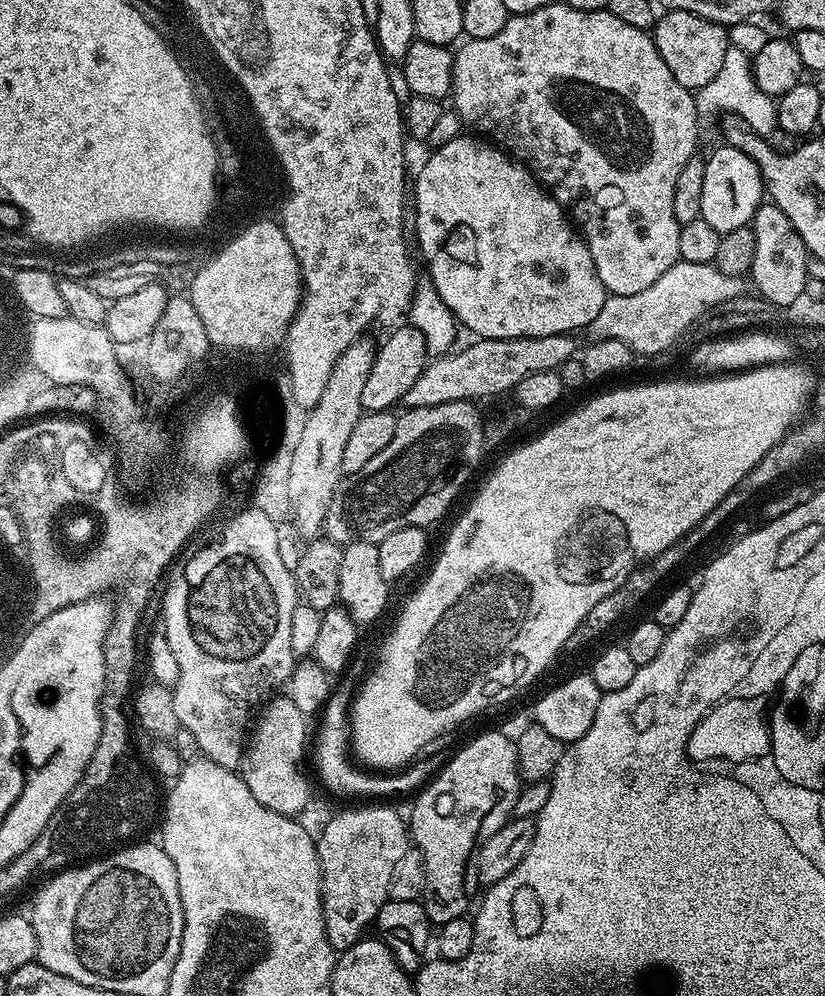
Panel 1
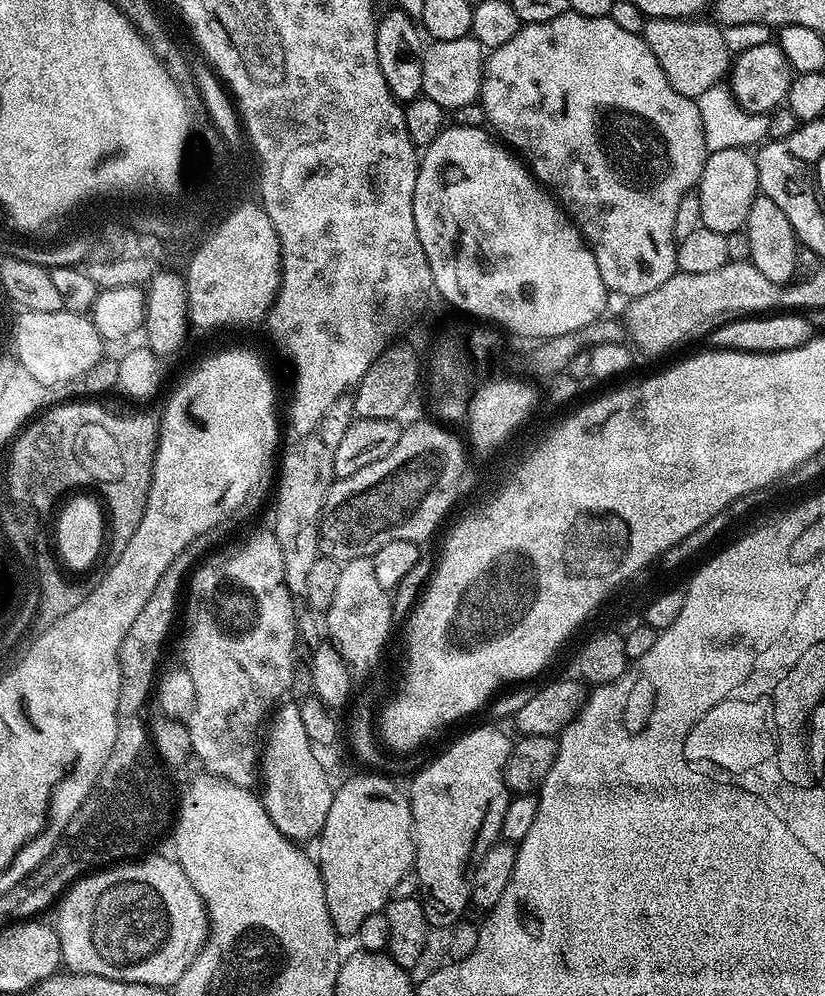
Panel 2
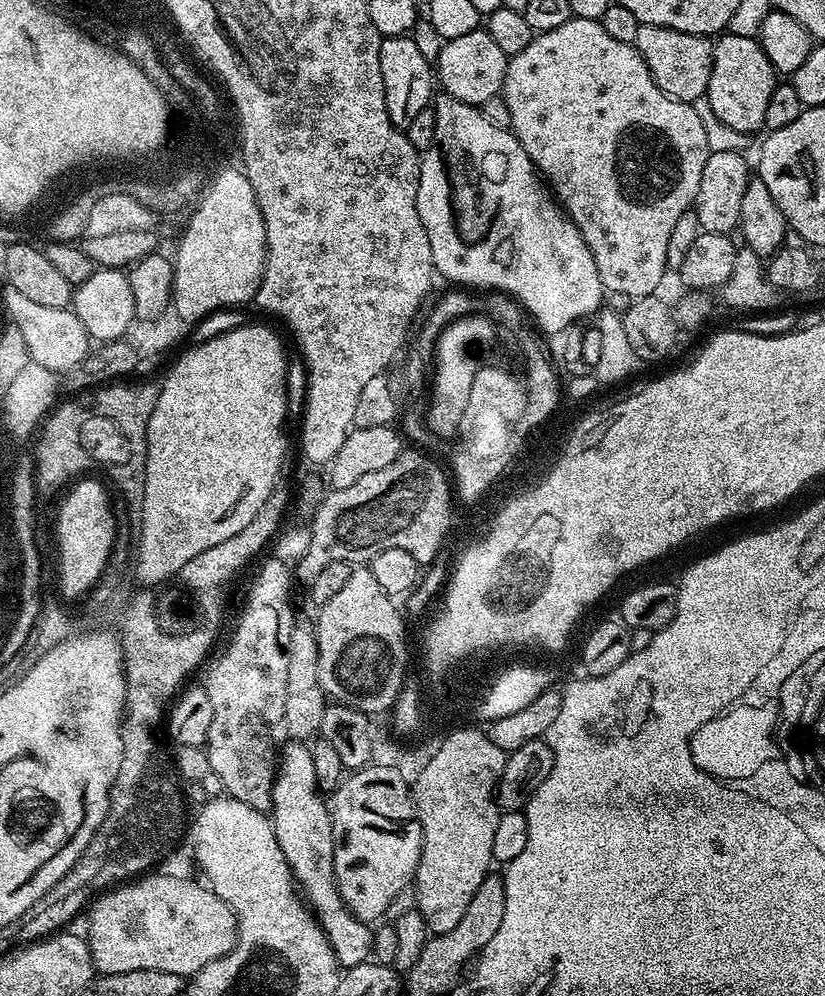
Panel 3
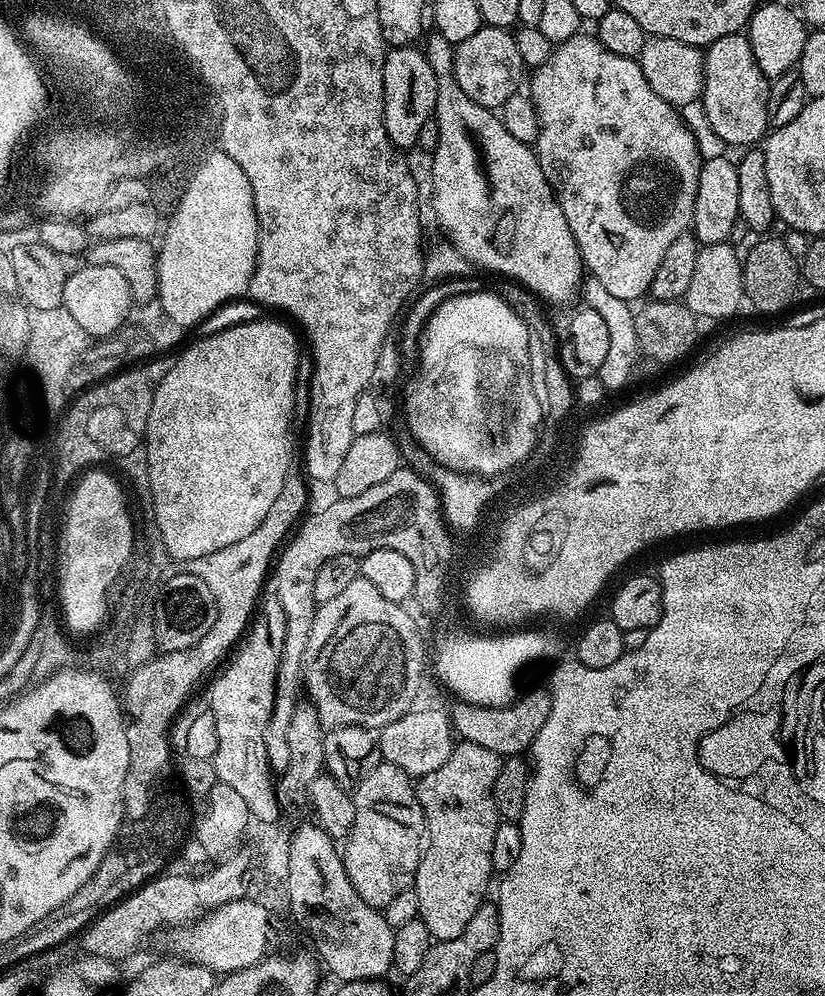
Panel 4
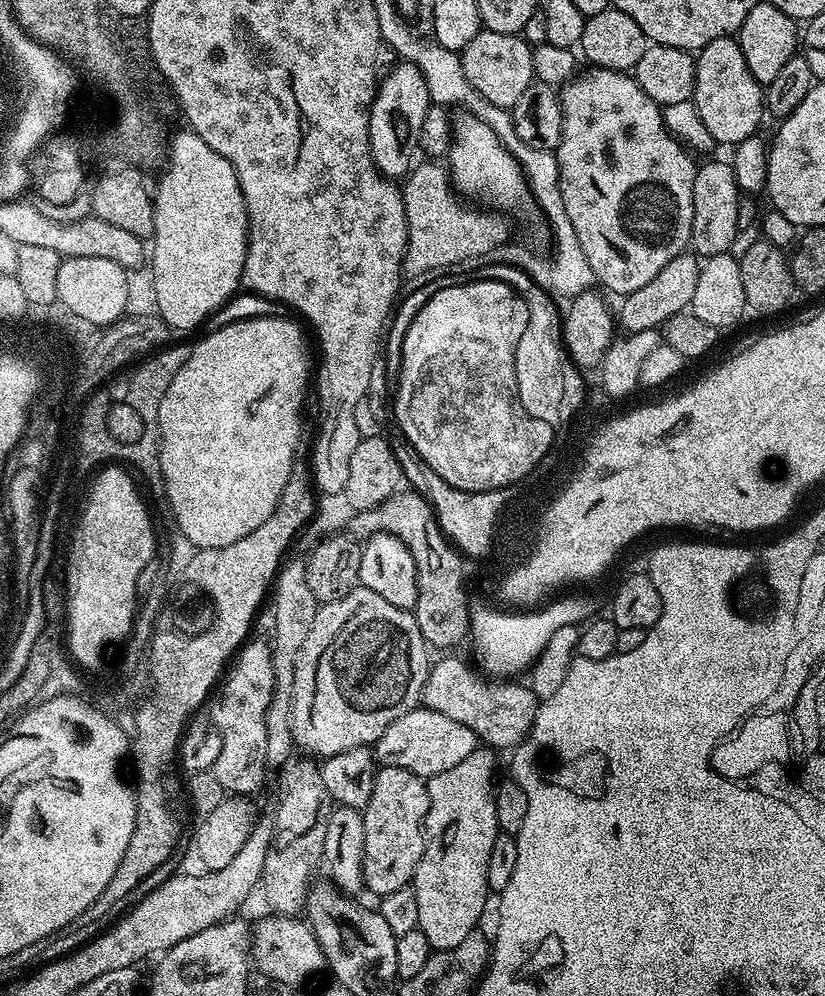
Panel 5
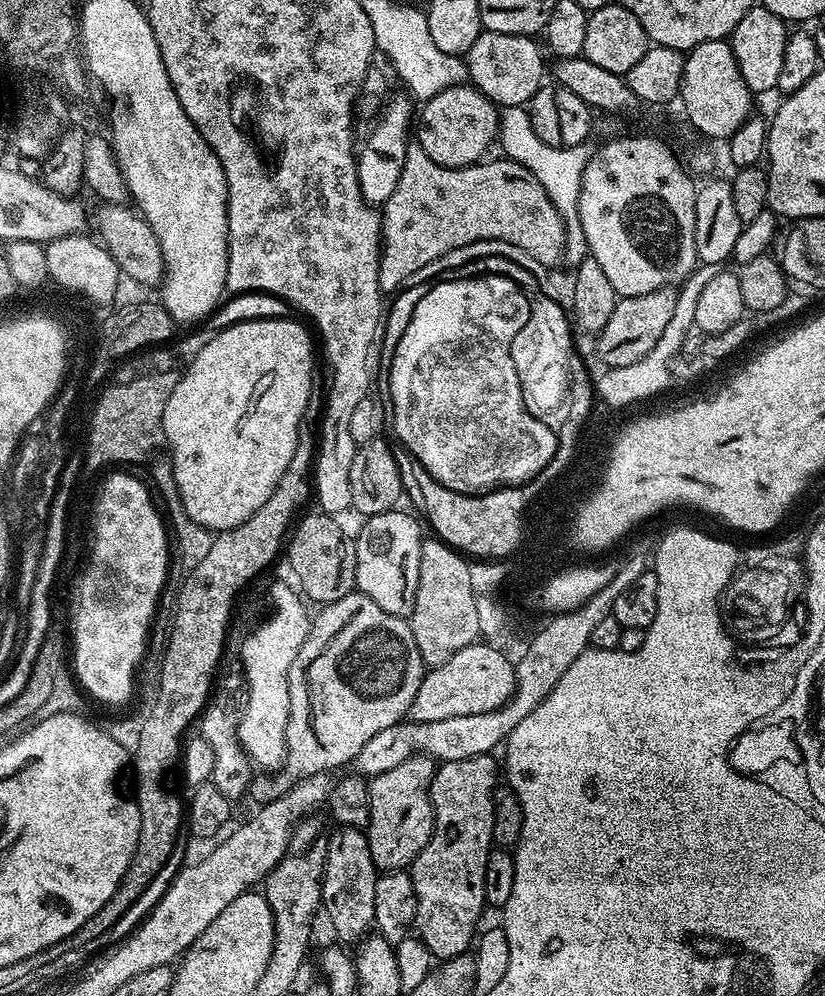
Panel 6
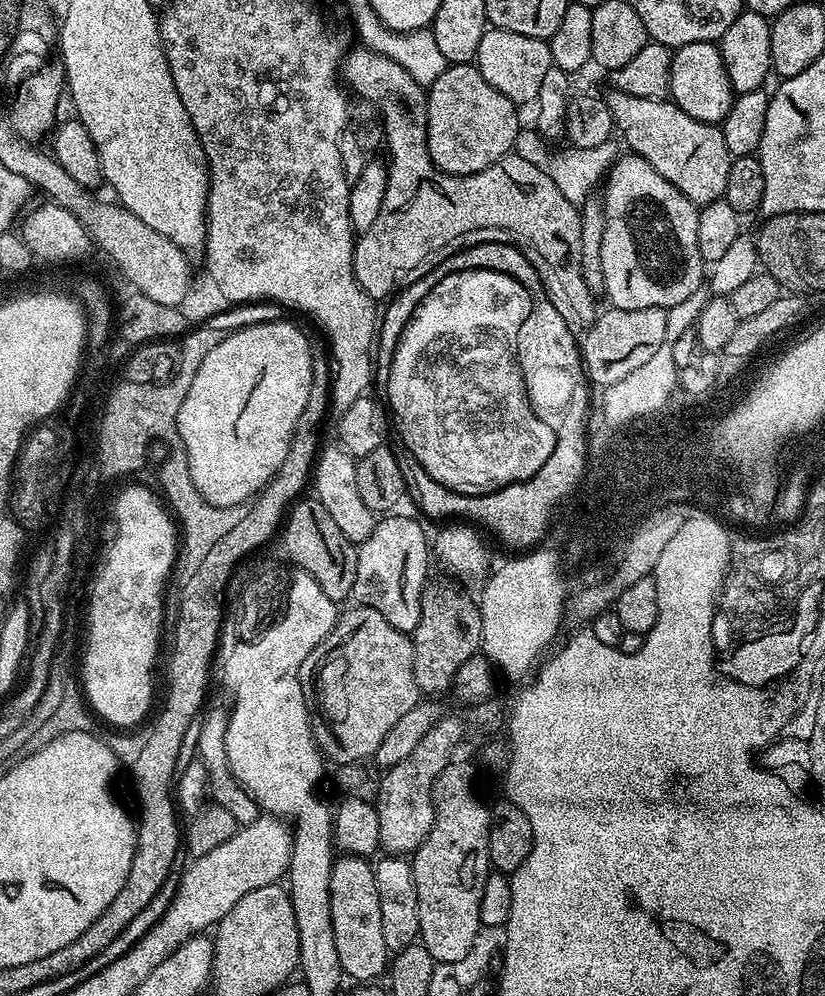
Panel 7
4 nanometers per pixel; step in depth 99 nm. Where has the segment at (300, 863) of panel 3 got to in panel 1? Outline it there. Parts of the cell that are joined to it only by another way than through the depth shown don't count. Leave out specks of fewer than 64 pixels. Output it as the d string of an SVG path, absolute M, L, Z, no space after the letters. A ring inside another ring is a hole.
M288 694L273 695L259 709L246 740L244 757L240 760L238 774L246 782L246 790L250 790L250 794L254 794L262 806L283 816L299 817L299 812L312 800L313 781L310 776L308 781L303 768L309 748L309 717L294 706Z

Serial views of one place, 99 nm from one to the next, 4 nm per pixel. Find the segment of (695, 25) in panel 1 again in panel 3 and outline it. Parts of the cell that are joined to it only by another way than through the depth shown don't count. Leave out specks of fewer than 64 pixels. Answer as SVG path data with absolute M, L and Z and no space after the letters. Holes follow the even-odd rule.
M638 24L635 45L654 82L670 98L687 104L705 99L712 69L713 41L709 37L682 34L682 30L670 30L666 26Z

